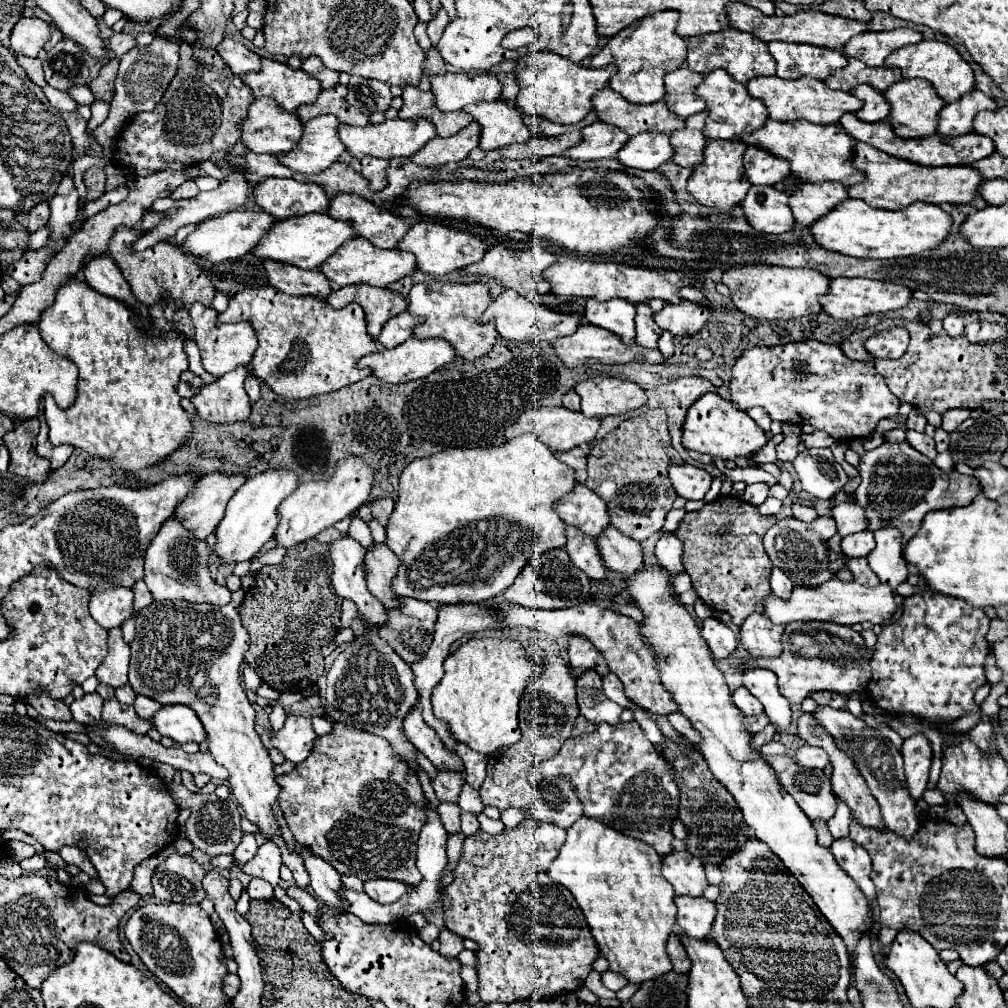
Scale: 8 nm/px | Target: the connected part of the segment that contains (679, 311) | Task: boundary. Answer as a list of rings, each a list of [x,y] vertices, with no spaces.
[[[680,300],[678,304],[666,304],[660,312],[654,314],[654,320],[662,330],[668,330],[674,336],[692,336],[698,330],[702,330],[710,316],[710,308],[700,306],[696,302]]]

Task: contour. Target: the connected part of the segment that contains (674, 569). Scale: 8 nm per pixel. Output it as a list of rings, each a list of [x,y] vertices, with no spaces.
[[[668,534],[668,536],[660,536],[658,544],[656,544],[656,550],[654,550],[654,556],[656,556],[656,564],[668,572],[668,582],[672,586],[674,582],[674,576],[678,576],[680,572],[684,572],[682,568],[682,562],[680,562],[680,556],[682,556],[682,546],[680,542],[676,540],[674,534]]]

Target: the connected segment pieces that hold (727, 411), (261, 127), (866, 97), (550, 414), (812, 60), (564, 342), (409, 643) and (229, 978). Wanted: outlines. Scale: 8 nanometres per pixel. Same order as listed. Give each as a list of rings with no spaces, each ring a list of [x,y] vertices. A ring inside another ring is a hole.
[[[704,394],[692,408],[688,410],[684,422],[684,436],[682,444],[688,450],[696,450],[702,454],[710,454],[722,460],[734,458],[750,458],[768,442],[768,436],[762,428],[756,428],[756,422],[742,410],[738,410],[732,402],[720,398],[718,394]]]
[[[256,98],[240,124],[240,142],[256,154],[286,154],[302,136],[296,114],[282,112],[272,98]]]
[[[860,84],[856,88],[850,90],[850,94],[858,96],[858,100],[864,102],[864,108],[860,108],[856,112],[856,116],[860,120],[866,120],[866,122],[880,122],[888,116],[888,102],[886,98],[882,96],[882,92],[878,92],[876,88],[868,88],[866,84]]]
[[[556,406],[556,408],[534,408],[534,410],[528,410],[526,414],[522,414],[518,418],[518,422],[514,422],[506,432],[506,440],[512,440],[524,432],[528,434],[534,434],[536,438],[540,438],[552,452],[556,450],[570,450],[574,446],[582,446],[582,444],[590,444],[596,436],[600,428],[600,418],[586,418],[582,412],[574,412],[574,410],[568,410],[568,408],[562,408],[562,406]]]
[[[770,42],[768,50],[776,60],[776,76],[788,80],[800,76],[824,80],[832,70],[844,68],[848,64],[848,60],[840,52],[810,44]]]
[[[580,324],[578,330],[572,336],[558,338],[552,342],[554,354],[562,360],[566,368],[578,368],[578,366],[592,366],[592,364],[626,364],[626,362],[642,362],[642,364],[662,364],[664,356],[658,348],[642,348],[640,344],[626,346],[618,336],[612,332],[606,332],[602,328],[596,328],[594,324]]]
[[[404,598],[402,608],[388,610],[388,616],[390,620],[380,628],[380,636],[400,658],[406,660],[406,664],[422,660],[434,638],[438,608],[428,602]]]
[[[226,974],[224,980],[222,980],[222,992],[228,996],[228,998],[234,998],[238,994],[238,988],[240,986],[240,978],[236,974]]]

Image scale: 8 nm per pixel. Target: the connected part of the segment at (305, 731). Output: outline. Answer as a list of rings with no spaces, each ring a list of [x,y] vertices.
[[[288,716],[284,728],[276,736],[272,736],[272,746],[276,746],[286,756],[286,760],[298,764],[310,756],[316,738],[318,736],[312,728],[310,718]]]

